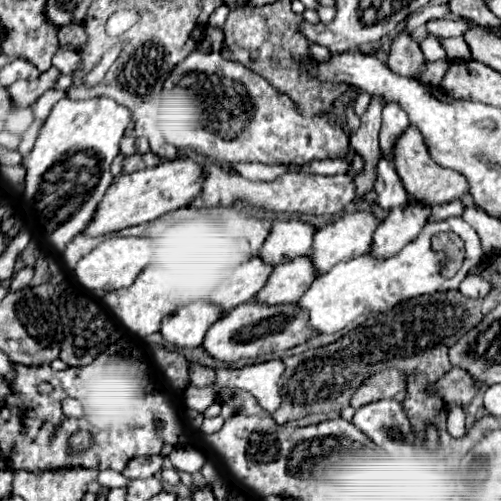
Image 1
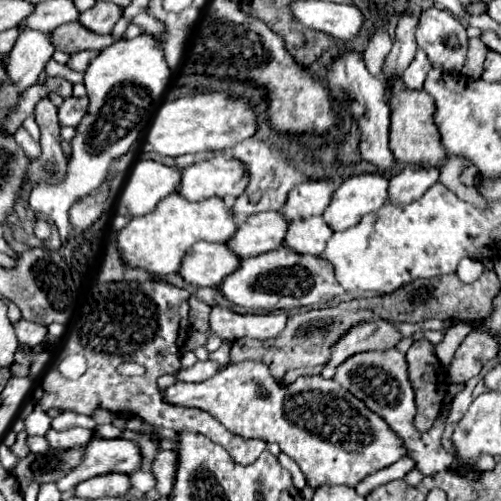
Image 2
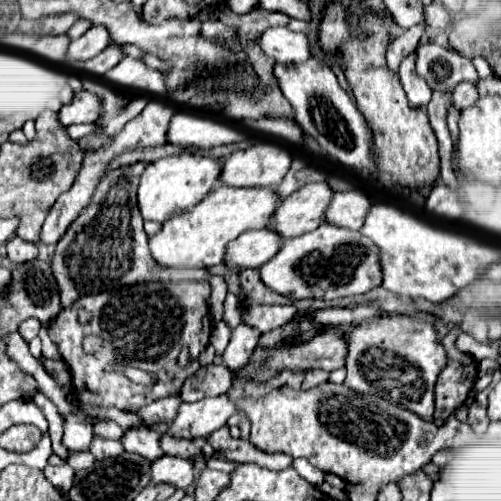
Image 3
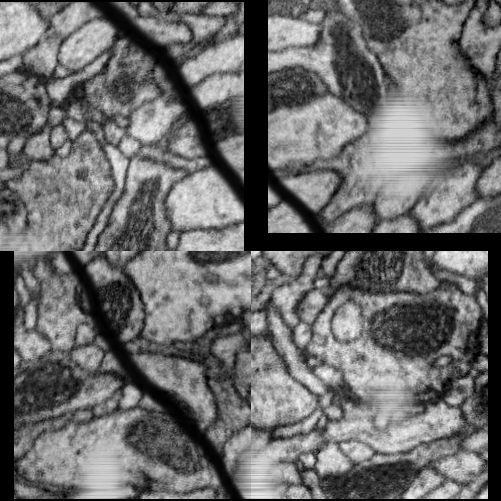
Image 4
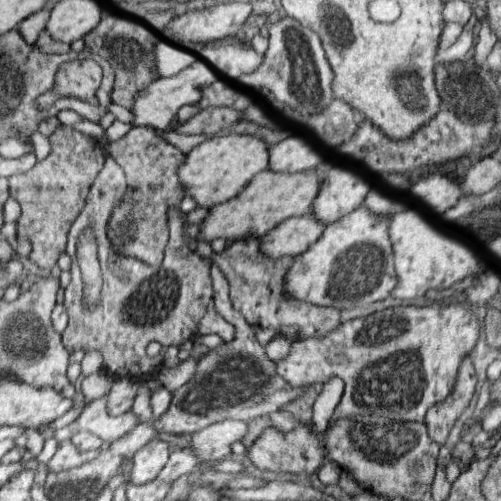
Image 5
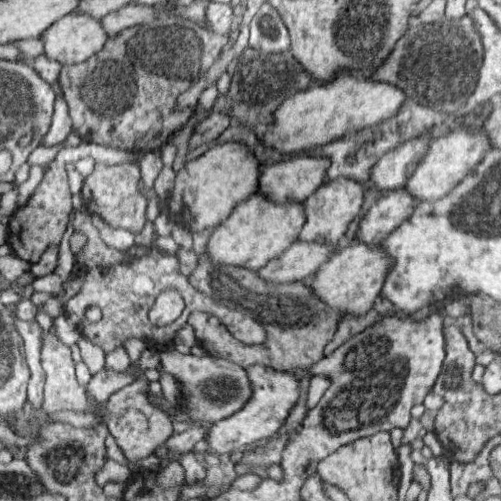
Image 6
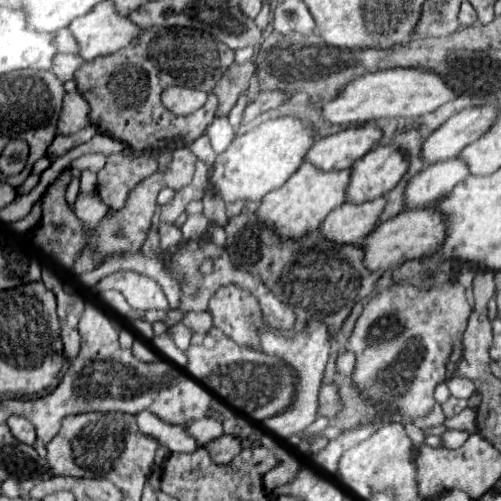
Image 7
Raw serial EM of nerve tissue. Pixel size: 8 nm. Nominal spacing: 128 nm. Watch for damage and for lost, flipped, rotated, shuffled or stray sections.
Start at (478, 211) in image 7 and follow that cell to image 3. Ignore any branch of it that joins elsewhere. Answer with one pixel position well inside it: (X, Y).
(430, 241)

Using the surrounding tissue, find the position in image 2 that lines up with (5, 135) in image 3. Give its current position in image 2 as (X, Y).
(12, 132)

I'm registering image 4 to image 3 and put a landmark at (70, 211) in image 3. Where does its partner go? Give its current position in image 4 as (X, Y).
(95, 227)

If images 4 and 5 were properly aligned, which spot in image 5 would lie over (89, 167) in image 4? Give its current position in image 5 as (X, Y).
(71, 149)

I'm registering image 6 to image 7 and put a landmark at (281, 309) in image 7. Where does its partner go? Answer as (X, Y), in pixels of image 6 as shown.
(261, 325)

